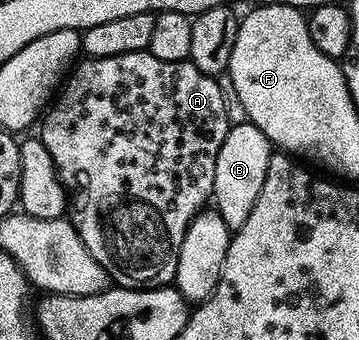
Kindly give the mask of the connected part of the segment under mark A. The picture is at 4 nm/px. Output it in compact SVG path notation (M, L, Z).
M133 51L129 55L112 57L87 57L72 68L61 92L44 112L41 118L42 125L41 140L53 159L58 177L68 190L79 189L69 197L69 220L75 225L89 254L101 265L108 278L116 286L125 289L161 289L170 286L175 280L177 255L181 255L185 231L191 220L203 212L213 197L213 171L217 167L217 151L221 151L221 143L225 143L225 135L229 128L225 99L221 95L218 80L201 71L190 59L166 61L157 59L157 55L146 51Z

